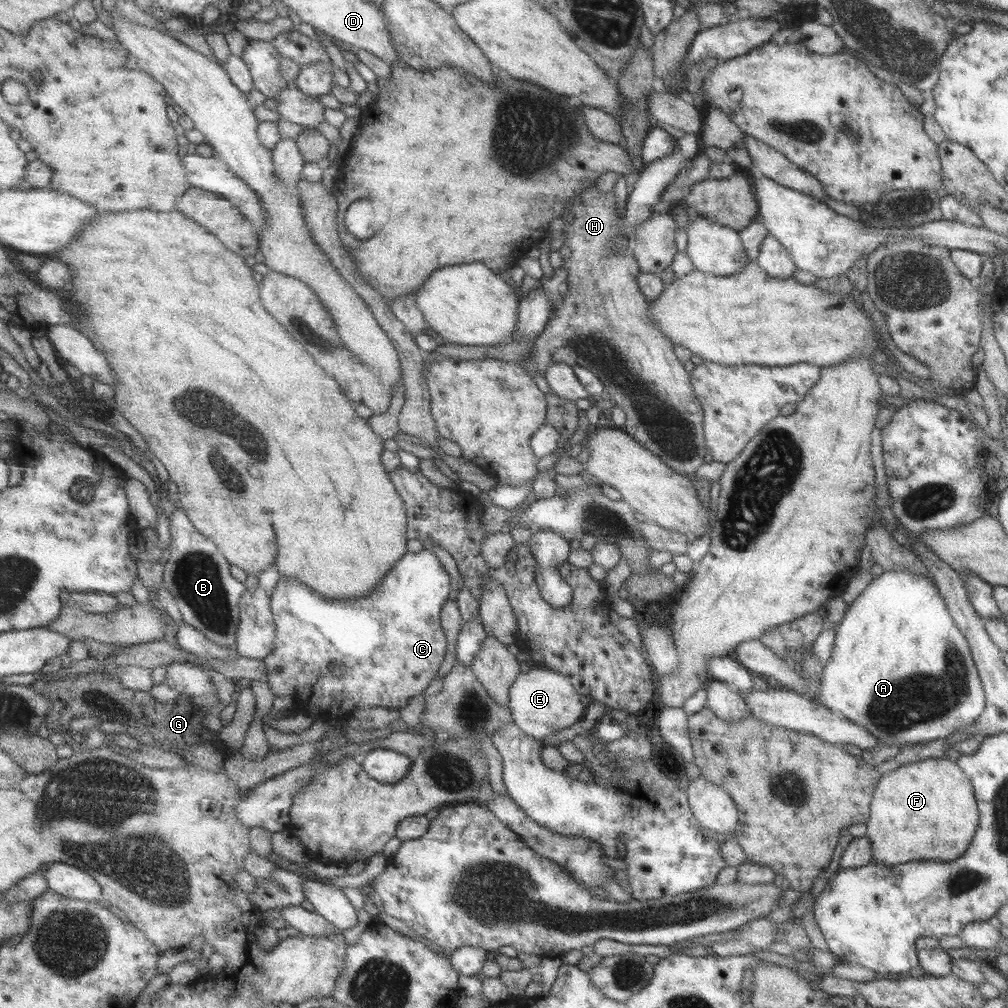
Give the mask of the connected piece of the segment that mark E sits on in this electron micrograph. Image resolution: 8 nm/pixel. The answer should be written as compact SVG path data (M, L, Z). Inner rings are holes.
M534 668L528 673L522 673L513 684L511 695L515 722L524 729L524 732L542 742L578 724L585 718L588 710L572 677L548 668L546 670Z

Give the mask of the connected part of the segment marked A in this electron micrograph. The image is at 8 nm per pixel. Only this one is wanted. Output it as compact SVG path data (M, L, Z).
M901 570L900 572L884 571L877 579L872 581L859 597L849 605L844 618L839 622L836 630L832 656L827 666L823 668L821 676L821 691L817 697L817 703L828 707L830 710L840 712L854 724L863 726L885 746L903 746L904 744L915 744L916 742L928 742L931 740L946 739L956 730L972 725L975 720L984 712L985 690L976 664L973 660L965 634L956 626L951 617L944 598L934 584L914 572Z

